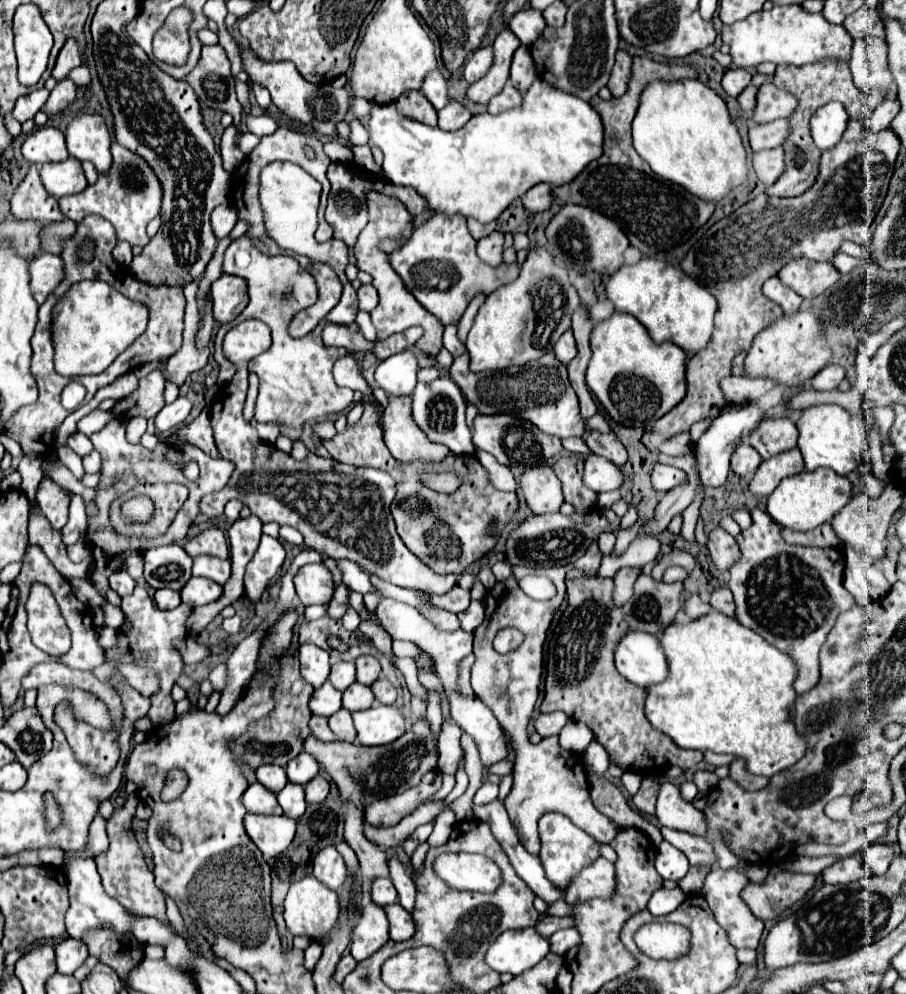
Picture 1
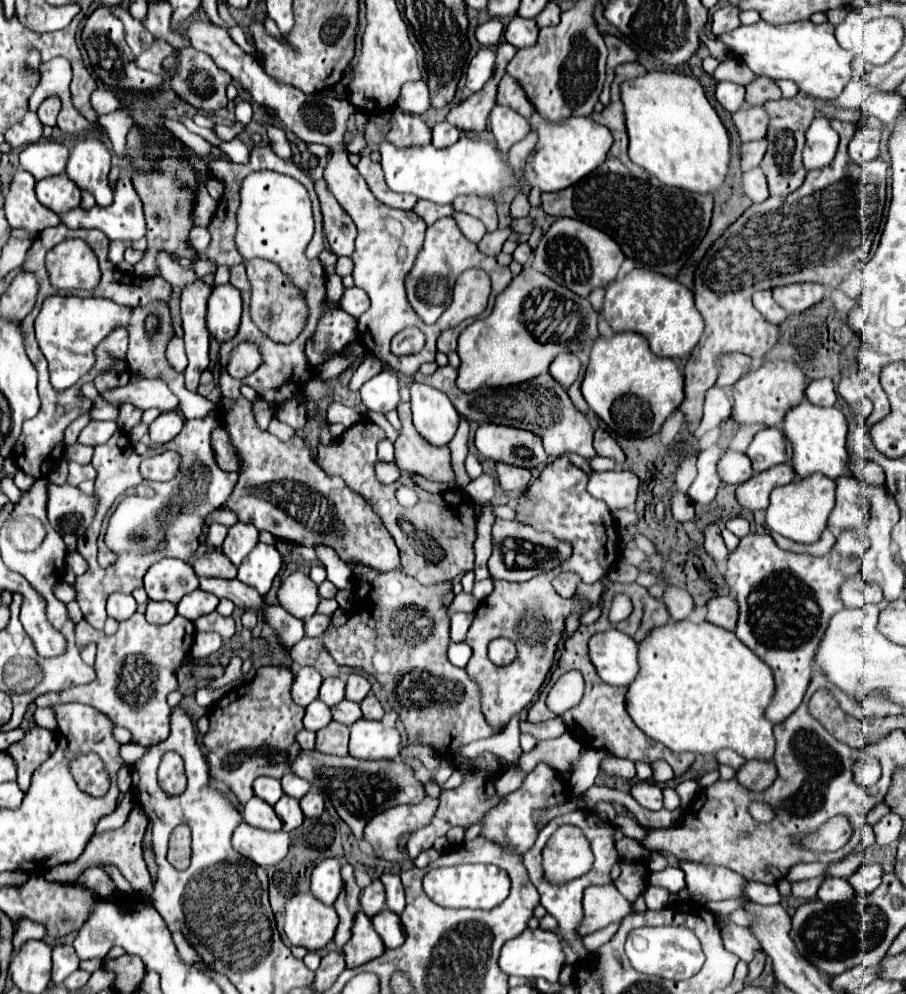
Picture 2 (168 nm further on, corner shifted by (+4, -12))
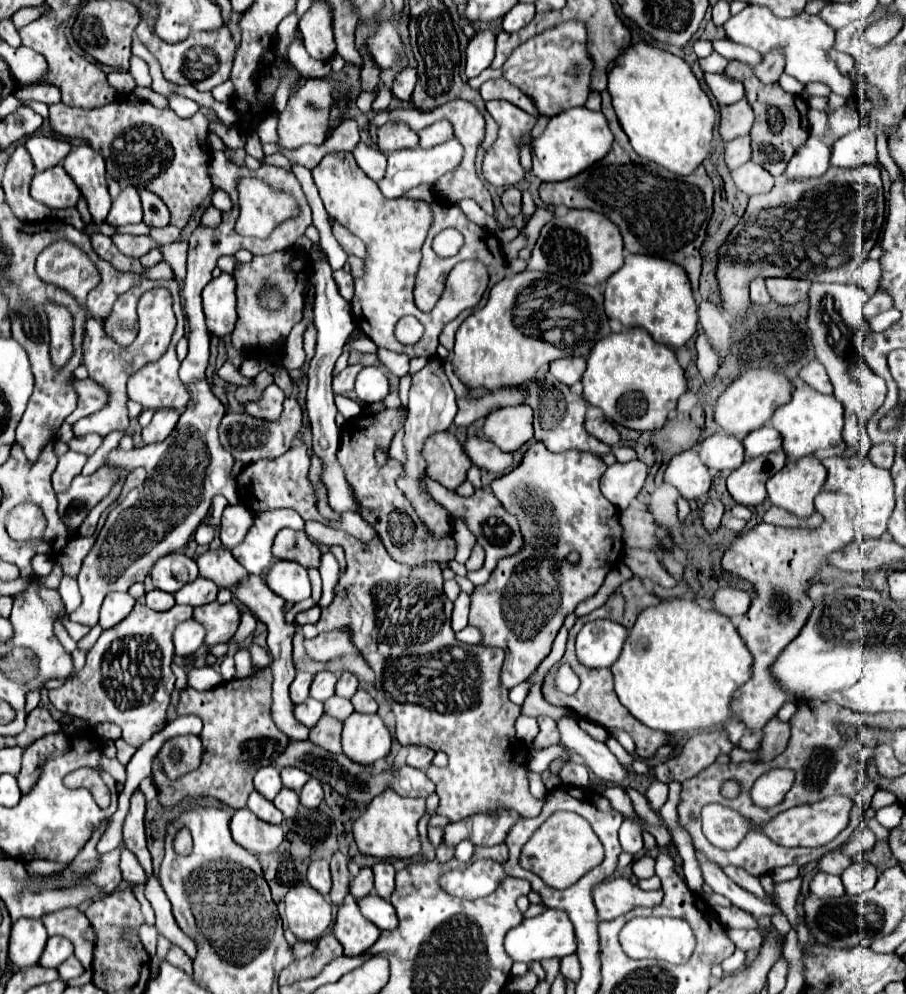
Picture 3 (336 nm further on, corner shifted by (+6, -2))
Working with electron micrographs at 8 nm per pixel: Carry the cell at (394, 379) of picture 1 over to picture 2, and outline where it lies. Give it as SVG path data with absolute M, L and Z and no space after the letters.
M385 368L361 386L361 400L369 410L389 412L399 404L399 376L395 370Z

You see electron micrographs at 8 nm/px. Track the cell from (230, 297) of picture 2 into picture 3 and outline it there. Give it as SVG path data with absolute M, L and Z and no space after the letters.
M221 274L213 278L203 288L203 310L207 318L207 328L215 336L227 336L235 328L235 278L231 274Z

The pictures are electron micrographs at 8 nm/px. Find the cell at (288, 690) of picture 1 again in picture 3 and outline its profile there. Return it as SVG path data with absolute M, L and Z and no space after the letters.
M265 668L261 674L223 682L215 686L215 690L199 692L187 686L181 692L177 714L195 714L203 720L203 732L199 734L199 738L203 740L203 760L197 770L177 780L169 780L163 772L163 764L159 764L159 758L153 758L153 782L157 786L159 802L163 808L171 810L183 800L201 796L215 798L235 810L245 806L249 794L253 792L251 782L255 772L263 766L271 766L275 756L279 756L289 744L289 738L281 730L277 730L269 714L271 682L271 668Z

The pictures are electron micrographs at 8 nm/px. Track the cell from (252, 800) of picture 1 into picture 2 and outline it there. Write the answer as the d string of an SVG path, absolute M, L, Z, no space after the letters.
M253 796L245 806L243 806L243 820L255 828L265 828L265 830L281 830L281 820L277 818L273 806L263 802L261 798Z

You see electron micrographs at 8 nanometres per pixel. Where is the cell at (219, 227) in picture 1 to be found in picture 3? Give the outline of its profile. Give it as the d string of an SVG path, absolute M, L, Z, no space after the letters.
M165 226L165 228L161 228L161 230L157 230L157 228L151 228L147 236L149 236L149 238L153 238L157 244L165 246L165 244L171 244L171 242L179 240L179 236L181 236L181 230L179 230L179 228L175 228L175 226Z

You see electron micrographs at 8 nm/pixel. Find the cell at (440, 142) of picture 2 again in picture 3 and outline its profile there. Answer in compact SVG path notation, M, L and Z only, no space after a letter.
M439 120L419 132L419 146L421 148L431 148L437 144L443 144L453 138L453 126L447 120Z

